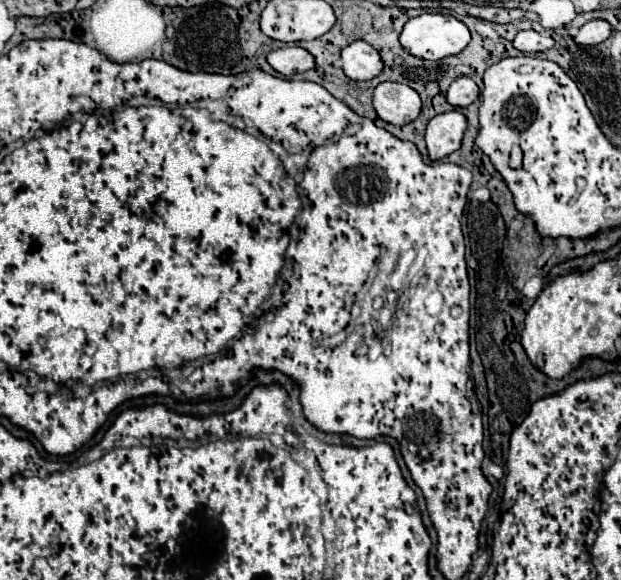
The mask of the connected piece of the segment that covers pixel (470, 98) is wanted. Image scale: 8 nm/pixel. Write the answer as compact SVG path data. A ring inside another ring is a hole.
M460 77L460 79L452 81L446 99L454 107L468 107L478 99L478 95L480 95L478 85L470 77Z

